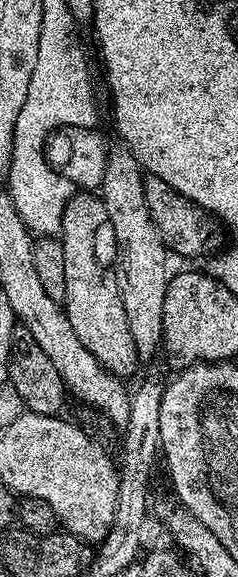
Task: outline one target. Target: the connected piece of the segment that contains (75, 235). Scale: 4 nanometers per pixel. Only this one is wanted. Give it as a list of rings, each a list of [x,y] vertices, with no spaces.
[[[77,190],[66,199],[59,233],[63,246],[63,275],[67,281],[63,311],[79,342],[83,342],[83,346],[95,354],[101,365],[115,376],[129,378],[139,365],[135,338],[131,338],[131,325],[123,311],[117,277],[110,273],[108,276],[101,269],[101,260],[97,257],[97,235],[106,224],[107,210],[100,195],[89,190]]]

